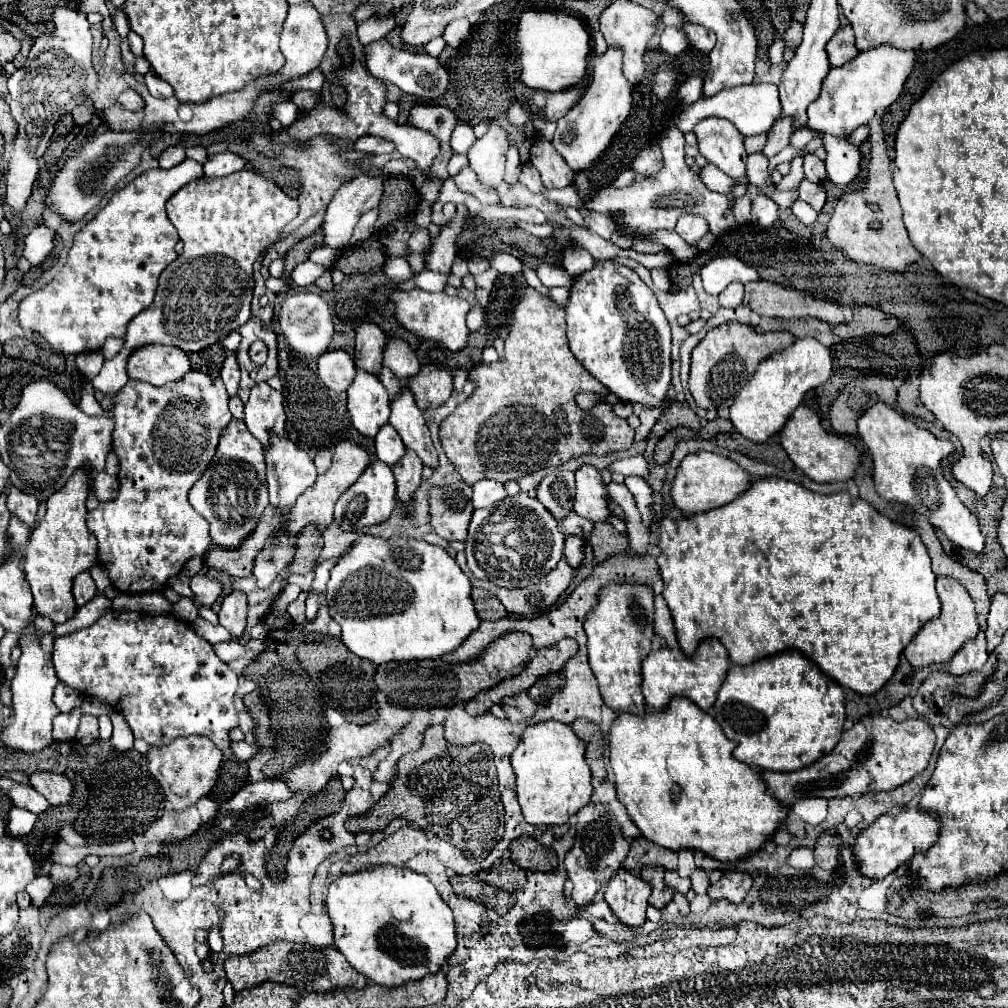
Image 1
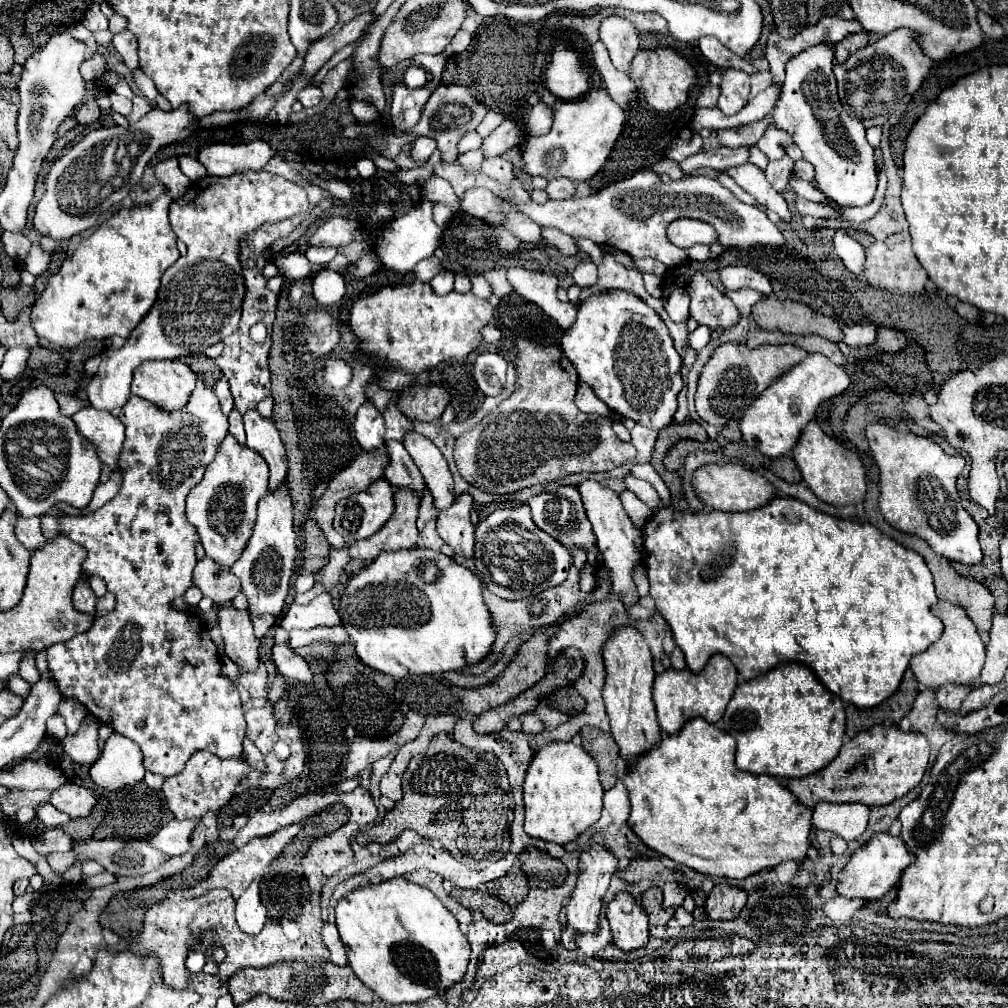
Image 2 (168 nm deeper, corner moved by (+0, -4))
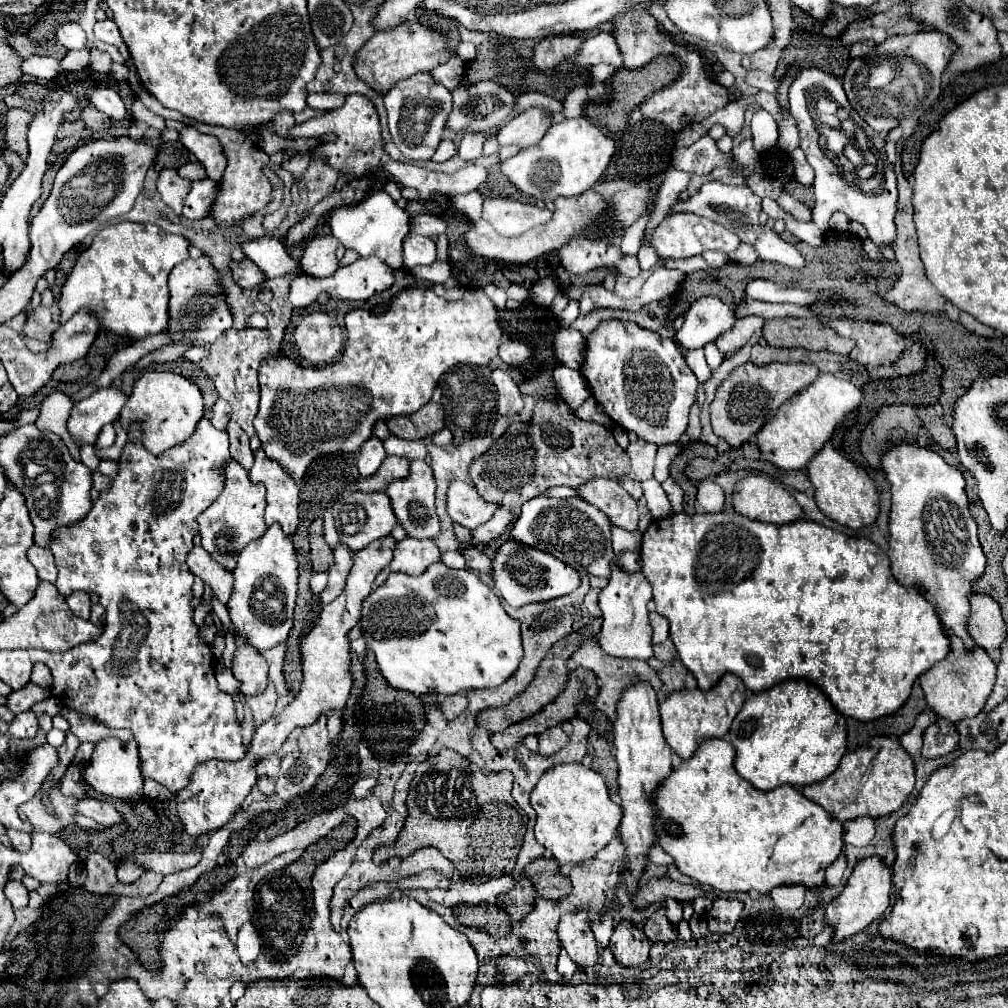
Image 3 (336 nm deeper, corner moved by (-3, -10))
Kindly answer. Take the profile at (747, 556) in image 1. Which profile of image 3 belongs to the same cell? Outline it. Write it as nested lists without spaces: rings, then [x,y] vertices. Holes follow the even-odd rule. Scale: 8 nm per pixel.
[[[717,512],[717,514],[671,514],[663,520],[653,520],[643,534],[641,546],[641,564],[645,578],[653,586],[653,600],[657,604],[657,612],[669,620],[669,634],[677,646],[677,654],[687,670],[697,678],[699,690],[709,690],[725,672],[731,672],[743,680],[743,684],[751,692],[761,692],[775,686],[787,678],[801,678],[819,686],[831,704],[843,714],[855,720],[875,720],[897,712],[901,704],[909,698],[913,682],[919,674],[927,672],[935,662],[939,662],[949,652],[949,638],[943,634],[939,626],[939,614],[935,614],[935,606],[923,598],[923,590],[915,590],[915,586],[903,586],[895,582],[891,574],[891,564],[887,562],[887,552],[873,544],[869,538],[849,538],[843,532],[825,528],[813,520],[795,520],[789,524],[765,524],[759,520],[749,520],[735,512]]]

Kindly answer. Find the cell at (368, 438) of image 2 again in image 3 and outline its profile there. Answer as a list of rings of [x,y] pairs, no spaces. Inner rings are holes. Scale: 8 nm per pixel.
[[[371,436],[371,438],[361,446],[359,456],[357,456],[359,474],[361,474],[361,476],[371,476],[371,474],[375,474],[383,460],[385,460],[383,442],[381,442],[377,436]]]

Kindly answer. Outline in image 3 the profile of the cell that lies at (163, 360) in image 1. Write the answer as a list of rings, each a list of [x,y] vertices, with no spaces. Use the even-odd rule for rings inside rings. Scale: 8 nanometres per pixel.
[[[145,372],[133,384],[129,402],[121,410],[119,418],[123,428],[127,428],[129,422],[139,420],[145,430],[143,444],[147,446],[147,450],[151,454],[163,454],[167,448],[185,442],[193,434],[195,424],[201,416],[203,416],[203,396],[191,380],[173,372]]]

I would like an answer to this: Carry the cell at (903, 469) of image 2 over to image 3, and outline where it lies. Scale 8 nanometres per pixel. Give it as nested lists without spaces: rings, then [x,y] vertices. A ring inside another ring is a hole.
[[[917,444],[895,446],[881,454],[881,468],[891,482],[891,512],[889,512],[889,560],[893,576],[907,586],[921,586],[927,590],[927,598],[937,606],[941,624],[945,630],[953,630],[965,640],[969,648],[975,646],[973,638],[967,634],[965,620],[969,616],[967,596],[971,594],[973,582],[985,570],[985,554],[977,540],[977,524],[969,514],[969,502],[965,494],[965,478],[961,470],[949,466],[937,452]]]

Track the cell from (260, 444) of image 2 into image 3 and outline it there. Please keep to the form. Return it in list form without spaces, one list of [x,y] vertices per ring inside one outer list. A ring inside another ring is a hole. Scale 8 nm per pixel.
[[[263,448],[255,452],[255,464],[249,470],[249,476],[253,482],[263,482],[267,488],[267,510],[265,510],[265,522],[271,526],[273,522],[279,522],[285,534],[293,534],[297,528],[297,508],[299,508],[299,486],[287,474],[287,470],[281,470],[279,462],[273,458],[267,458]]]

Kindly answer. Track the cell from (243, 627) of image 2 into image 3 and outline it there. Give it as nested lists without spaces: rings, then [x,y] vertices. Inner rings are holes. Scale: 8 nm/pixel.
[[[239,634],[235,638],[235,654],[231,670],[237,680],[241,680],[241,694],[261,694],[267,686],[267,660],[261,656],[259,650],[255,650],[249,642],[243,642]]]

